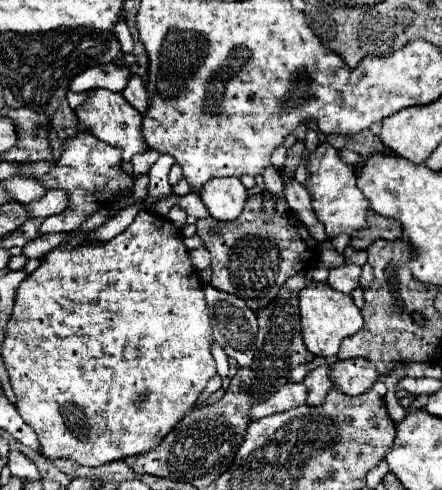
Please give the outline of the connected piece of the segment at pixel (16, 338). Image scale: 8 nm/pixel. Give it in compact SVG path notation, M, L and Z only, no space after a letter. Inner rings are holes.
M140 211L134 223L114 237L112 241L100 245L82 243L76 249L68 247L54 247L40 263L40 267L20 285L14 315L6 329L6 339L2 345L2 359L10 377L12 391L16 395L16 407L24 421L36 431L40 441L40 451L46 459L70 459L78 465L98 467L110 461L120 461L130 455L142 455L152 451L160 441L172 431L172 427L190 411L204 391L206 383L216 375L216 361L210 353L212 345L212 331L210 331L210 317L208 307L204 301L200 273L192 269L188 261L188 249L182 243L182 231L176 229L166 217L150 211Z

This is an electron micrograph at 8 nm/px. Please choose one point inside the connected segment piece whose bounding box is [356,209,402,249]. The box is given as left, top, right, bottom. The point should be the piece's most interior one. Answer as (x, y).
(379, 227)

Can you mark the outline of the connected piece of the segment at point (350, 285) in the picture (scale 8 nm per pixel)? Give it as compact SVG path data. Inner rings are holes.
M346 263L342 267L334 267L334 269L330 269L328 285L340 293L352 293L358 287L360 271L362 271L360 265L352 265L352 263Z

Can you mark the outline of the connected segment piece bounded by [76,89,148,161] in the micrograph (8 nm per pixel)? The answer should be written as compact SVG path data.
M108 89L88 91L88 101L76 109L76 115L92 135L108 143L110 147L120 149L122 161L130 161L136 153L148 151L148 145L142 137L142 115L120 93L112 93Z

